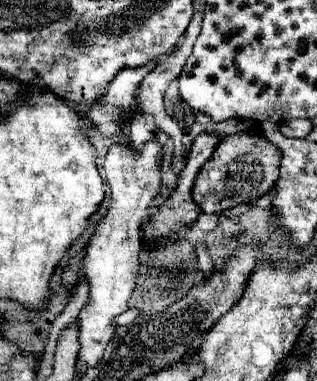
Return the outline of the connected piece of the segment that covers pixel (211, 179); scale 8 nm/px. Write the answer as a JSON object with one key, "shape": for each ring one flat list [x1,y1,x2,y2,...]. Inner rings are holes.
{"shape":[[228,135,218,143,214,155,198,171,192,199,200,209,204,209,204,213,224,213,238,205,250,205,276,185,280,159,280,149,264,137]]}

